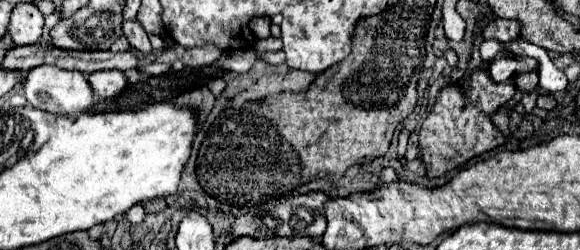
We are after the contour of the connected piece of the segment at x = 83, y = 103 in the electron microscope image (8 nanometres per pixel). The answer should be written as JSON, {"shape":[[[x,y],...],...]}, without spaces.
{"shape":[[[40,65],[28,71],[24,83],[24,95],[32,107],[38,107],[56,115],[84,115],[94,111],[94,91],[80,71],[66,71],[52,65]]]}

